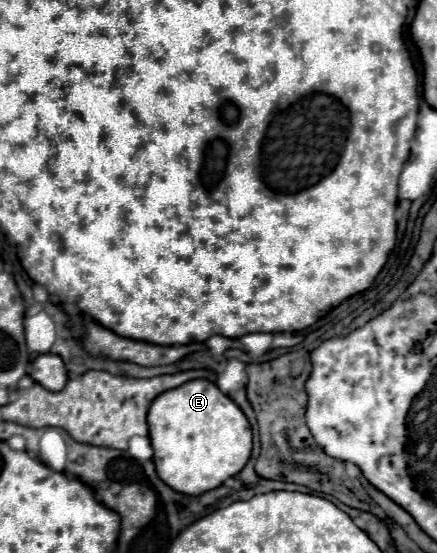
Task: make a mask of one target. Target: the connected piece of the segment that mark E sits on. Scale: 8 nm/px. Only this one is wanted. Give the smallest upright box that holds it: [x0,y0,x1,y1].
[147,380,253,496]

